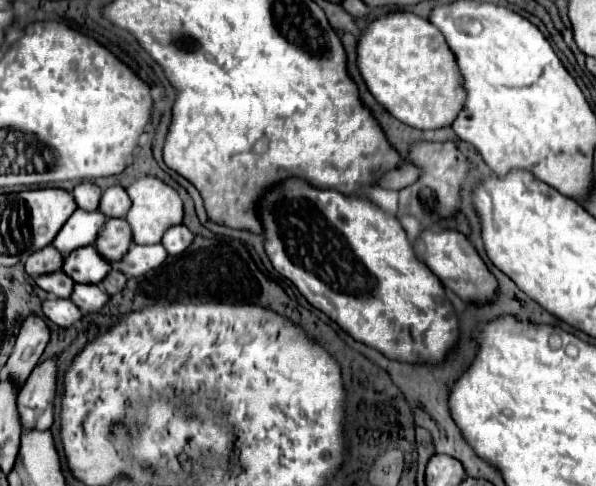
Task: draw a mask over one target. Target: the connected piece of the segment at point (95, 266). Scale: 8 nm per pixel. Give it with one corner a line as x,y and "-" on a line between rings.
93,246
77,248
63,260
63,272
77,284
99,284
109,270
111,264

